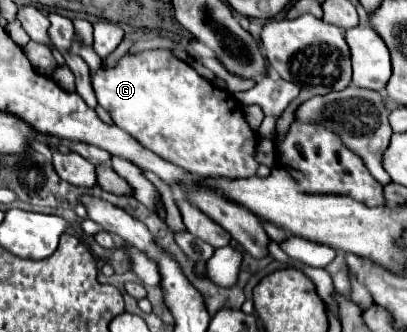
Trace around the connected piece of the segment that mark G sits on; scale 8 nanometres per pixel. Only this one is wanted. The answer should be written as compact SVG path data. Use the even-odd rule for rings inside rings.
M169 49L125 53L115 67L101 65L97 71L91 71L91 83L99 105L111 115L113 123L139 139L143 147L163 155L163 159L191 171L201 179L247 179L257 173L257 135L247 125L241 103L231 91L219 89L211 81L203 79L193 67L177 59Z

